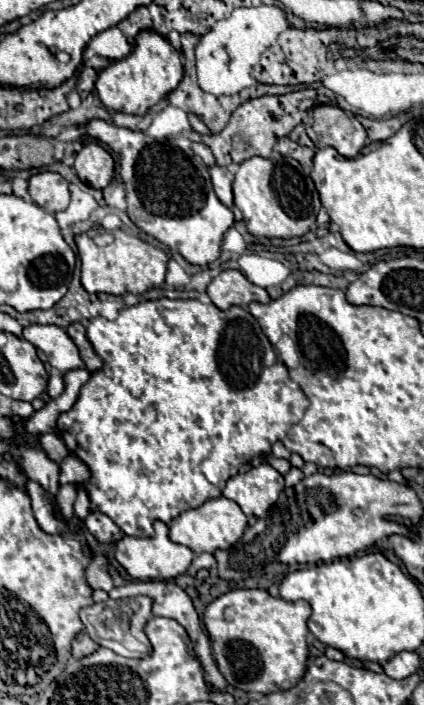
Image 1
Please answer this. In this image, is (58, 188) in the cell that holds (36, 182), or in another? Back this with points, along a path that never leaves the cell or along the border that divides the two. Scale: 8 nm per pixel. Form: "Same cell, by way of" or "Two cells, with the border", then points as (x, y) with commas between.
Same cell, by way of (47, 188)

